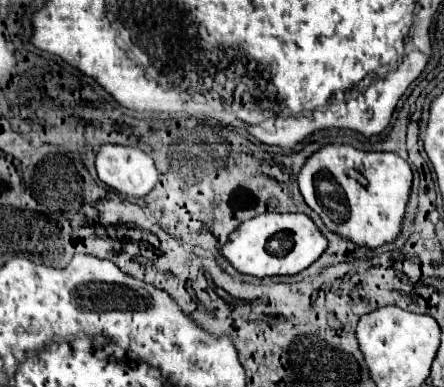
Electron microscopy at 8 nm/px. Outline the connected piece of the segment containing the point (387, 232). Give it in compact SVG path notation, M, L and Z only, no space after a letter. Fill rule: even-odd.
M324 145L304 163L298 183L304 201L320 215L330 231L358 247L378 249L392 243L402 231L412 191L412 171L396 153L366 153L352 145ZM350 171L360 173L366 179L366 185L350 177Z

